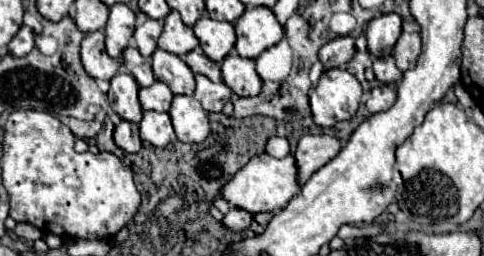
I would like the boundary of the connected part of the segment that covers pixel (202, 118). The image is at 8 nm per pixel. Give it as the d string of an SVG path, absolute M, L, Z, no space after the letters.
M177 95L169 109L173 129L183 143L201 143L209 135L209 113L195 97Z

